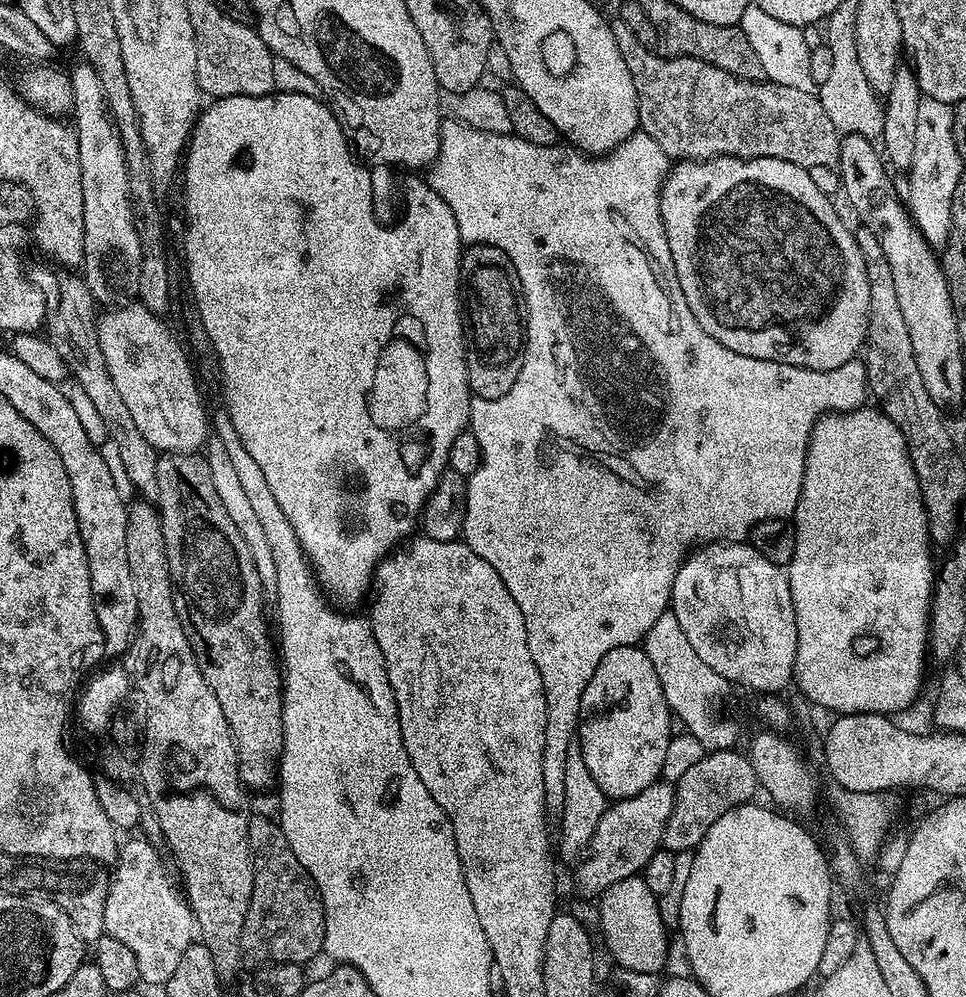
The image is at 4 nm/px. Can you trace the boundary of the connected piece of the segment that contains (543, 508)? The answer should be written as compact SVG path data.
M449 118L449 120L445 119L440 125L440 152L436 156L436 161L430 166L430 171L426 176L428 183L431 184L433 190L438 194L438 198L442 198L442 202L446 202L446 206L450 206L450 214L454 214L454 222L458 222L458 234L461 241L465 245L495 244L496 247L501 248L506 254L506 258L510 258L510 262L520 279L520 291L524 293L526 339L524 341L522 370L518 370L518 378L514 378L514 386L510 386L510 390L506 390L506 394L502 394L502 398L490 398L489 400L476 398L473 399L471 406L468 407L468 428L474 434L474 438L480 447L480 465L477 466L475 472L471 472L466 476L462 539L464 543L470 546L470 550L474 550L474 554L478 554L478 558L486 558L486 562L490 562L490 566L494 566L494 570L498 570L502 582L506 582L506 590L510 590L510 594L514 594L514 602L518 602L518 610L522 610L524 621L526 622L526 642L530 642L530 658L534 658L534 666L538 666L538 674L542 674L542 686L544 687L546 706L548 707L546 710L546 746L542 750L542 782L544 783L544 793L546 794L546 806L549 813L552 814L560 814L563 810L563 803L566 799L566 750L569 749L570 740L578 736L581 721L580 703L582 702L582 694L586 690L590 678L594 678L594 670L598 670L598 662L602 662L602 658L606 658L606 654L610 654L610 650L614 650L618 646L639 645L649 630L651 630L651 627L658 621L658 618L661 618L664 612L669 611L672 602L672 583L676 577L676 571L680 569L681 560L684 559L686 553L693 546L703 546L717 542L740 542L751 533L753 526L758 522L769 520L770 518L786 520L795 517L796 503L802 490L804 463L808 453L808 439L812 433L812 425L827 413L849 412L861 407L869 395L868 372L864 368L863 359L857 358L846 362L842 366L838 366L834 370L819 372L818 370L799 368L798 366L783 364L782 362L759 360L758 358L750 358L746 354L738 354L734 350L722 346L722 342L710 338L710 334L706 334L706 330L702 330L702 326L698 326L694 314L690 314L690 306L686 306L686 298L682 294L682 286L678 282L678 274L674 270L674 258L670 254L670 242L666 238L666 230L662 222L660 188L664 185L664 179L667 178L670 171L670 159L663 152L662 147L658 146L658 143L650 138L650 135L638 130L630 138L626 138L626 142L622 142L617 148L612 149L610 152L605 152L602 156L589 156L576 151L571 146L560 147L556 144L535 144L507 132L478 130L477 128L471 128L469 124L460 123L455 118Z

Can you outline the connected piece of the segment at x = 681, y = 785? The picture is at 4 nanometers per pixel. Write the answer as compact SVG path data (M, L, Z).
M709 751L702 755L704 757L701 760L694 761L681 774L680 781L675 781L676 801L674 802L674 810L670 810L670 818L666 822L666 830L664 831L663 847L667 851L675 854L680 851L696 849L702 842L706 830L710 830L710 826L714 826L714 822L718 822L718 818L722 818L722 814L726 814L726 810L737 808L739 804L747 804L755 797L752 795L758 792L758 785L754 774L754 766L745 753L743 756L738 751Z

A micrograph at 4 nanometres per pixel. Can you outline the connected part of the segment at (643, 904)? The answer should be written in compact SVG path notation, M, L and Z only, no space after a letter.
M641 875L612 883L601 893L600 930L607 950L627 972L657 975L666 962L669 929L661 916L659 897L646 886Z

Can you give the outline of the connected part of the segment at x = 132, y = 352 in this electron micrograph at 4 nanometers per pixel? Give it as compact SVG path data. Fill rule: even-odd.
M139 302L113 307L99 313L98 342L106 357L106 370L110 370L110 382L114 382L123 404L130 410L130 418L134 418L146 442L160 454L199 453L210 435L210 412L204 409L196 372L183 346L164 323Z

